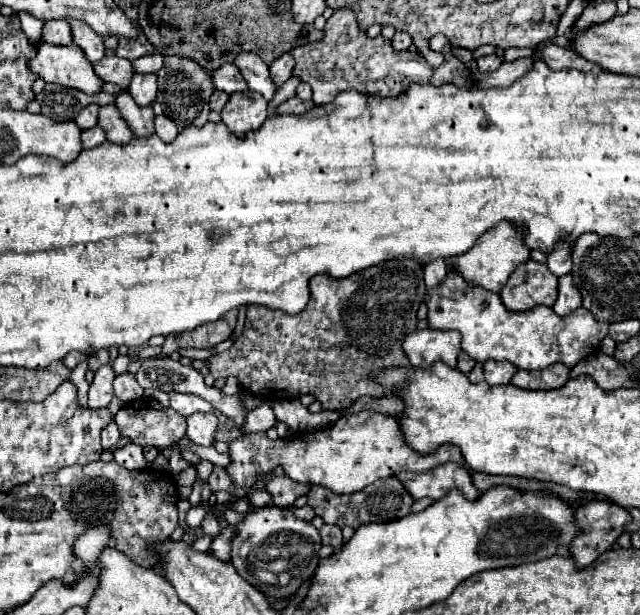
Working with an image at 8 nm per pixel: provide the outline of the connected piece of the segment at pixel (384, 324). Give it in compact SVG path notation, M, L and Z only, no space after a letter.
M388 260L374 268L366 268L362 272L356 272L354 276L338 280L334 280L332 276L318 274L310 280L310 292L312 296L308 306L296 316L286 316L284 312L270 312L270 308L262 308L260 304L250 306L240 338L230 346L230 350L210 358L208 368L212 376L234 376L238 378L246 394L258 396L260 400L268 402L312 394L324 404L324 410L336 412L348 408L364 394L382 398L386 394L386 388L370 380L370 374L378 368L410 366L402 350L402 342L404 336L416 330L416 310L426 298L422 266L414 260Z

